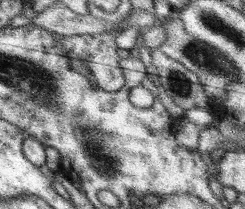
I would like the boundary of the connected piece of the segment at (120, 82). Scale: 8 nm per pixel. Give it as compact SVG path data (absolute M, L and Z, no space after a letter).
M112 28L110 32L101 34L61 34L56 35L56 38L66 52L79 56L95 76L99 88L117 91L123 88L125 82L115 44L115 37L119 33L123 34L121 28Z

